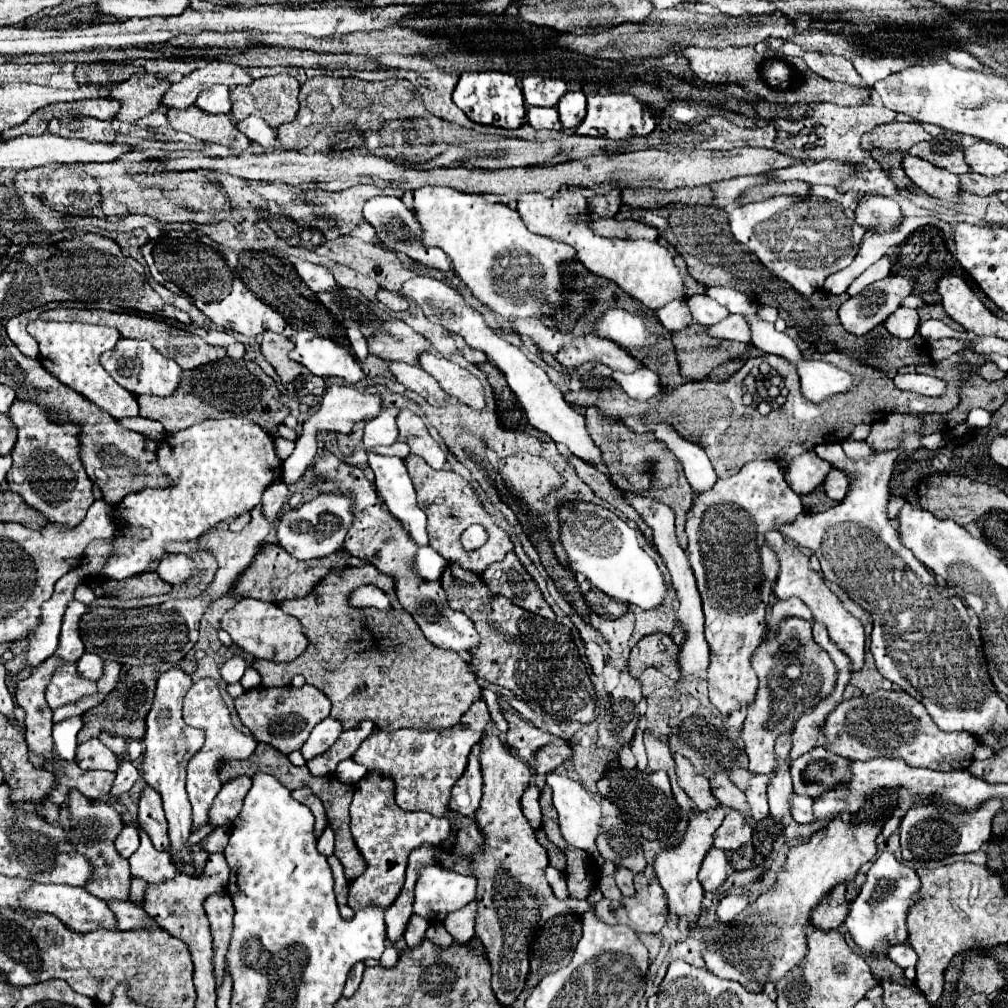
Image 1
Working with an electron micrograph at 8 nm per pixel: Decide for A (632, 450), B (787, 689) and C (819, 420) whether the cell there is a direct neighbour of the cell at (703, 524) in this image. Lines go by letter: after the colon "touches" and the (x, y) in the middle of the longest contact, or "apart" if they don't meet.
A: touches (685, 522)
B: touches (755, 672)
C: touches (742, 466)

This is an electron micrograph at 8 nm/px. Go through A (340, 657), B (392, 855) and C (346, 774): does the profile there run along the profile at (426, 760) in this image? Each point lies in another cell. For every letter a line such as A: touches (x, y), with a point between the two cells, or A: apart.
A: touches (430, 729)
B: touches (396, 801)
C: touches (361, 765)

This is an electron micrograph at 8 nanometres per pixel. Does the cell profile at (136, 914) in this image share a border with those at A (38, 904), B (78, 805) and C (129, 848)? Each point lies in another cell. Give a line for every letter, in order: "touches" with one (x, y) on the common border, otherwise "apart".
A: touches (113, 913)
B: touches (117, 901)
C: apart

